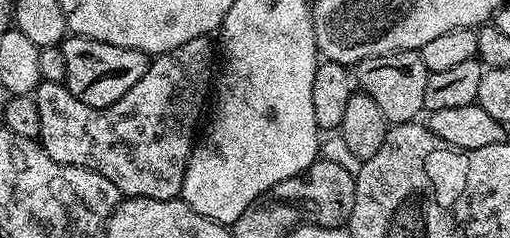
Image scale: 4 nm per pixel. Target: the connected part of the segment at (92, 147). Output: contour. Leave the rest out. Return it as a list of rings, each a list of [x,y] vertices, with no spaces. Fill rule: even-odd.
[[[207,36],[195,38],[194,41],[186,41],[186,45],[178,45],[178,49],[170,49],[167,55],[155,56],[148,64],[146,77],[142,77],[142,81],[138,81],[138,85],[134,85],[134,89],[130,89],[130,93],[126,93],[118,101],[114,101],[114,105],[110,105],[106,108],[82,105],[82,101],[78,101],[78,97],[74,97],[69,93],[68,88],[65,87],[63,83],[41,82],[40,86],[37,87],[34,92],[36,104],[38,105],[38,113],[42,116],[42,129],[40,130],[40,138],[38,140],[40,146],[43,147],[45,153],[48,154],[51,159],[58,161],[64,167],[85,167],[91,171],[102,173],[102,177],[114,181],[114,185],[119,189],[121,196],[135,197],[137,195],[145,195],[151,199],[177,198],[182,189],[182,181],[186,173],[188,158],[192,155],[194,140],[197,138],[196,122],[200,119],[202,105],[206,99],[207,93],[209,96],[214,77],[214,67],[212,71],[212,45],[210,42],[212,41]]]

